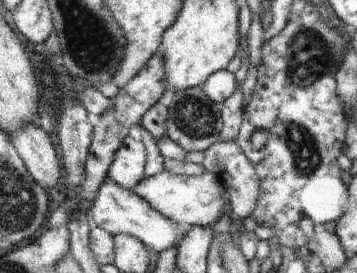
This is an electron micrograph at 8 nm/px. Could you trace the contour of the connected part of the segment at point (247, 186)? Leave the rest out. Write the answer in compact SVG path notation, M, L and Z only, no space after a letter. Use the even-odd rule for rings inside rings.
M219 141L204 152L204 172L215 175L218 180L231 192L230 205L235 212L230 224L235 229L243 229L242 217L253 210L257 191L259 191L259 179L255 175L255 169L243 156L236 141Z

